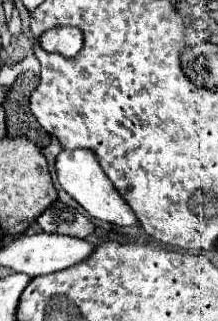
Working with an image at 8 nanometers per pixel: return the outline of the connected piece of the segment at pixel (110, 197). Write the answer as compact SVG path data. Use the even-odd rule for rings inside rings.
M75 149L75 151L61 151L55 163L57 169L57 177L61 187L95 219L113 223L113 225L121 225L121 227L129 227L129 225L137 225L137 217L131 211L131 207L125 203L125 199L117 193L117 189L111 185L111 181L107 179L107 175L103 173L103 169L99 167L95 155L91 151L85 149Z

